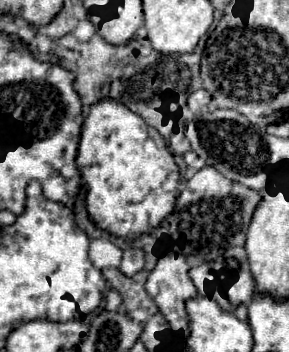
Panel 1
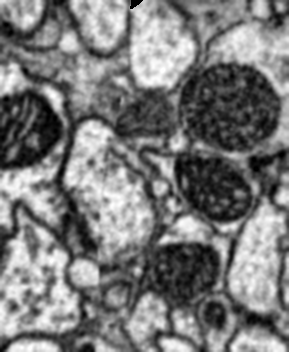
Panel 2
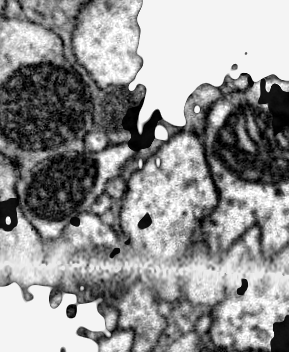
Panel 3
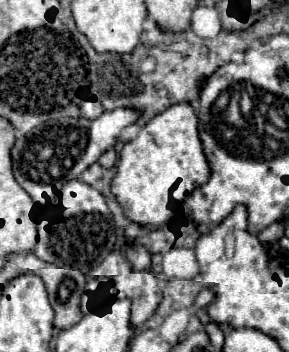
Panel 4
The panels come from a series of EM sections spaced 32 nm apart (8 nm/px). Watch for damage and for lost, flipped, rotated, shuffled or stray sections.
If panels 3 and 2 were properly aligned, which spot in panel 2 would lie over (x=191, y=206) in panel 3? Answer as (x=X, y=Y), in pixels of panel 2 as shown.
(x=85, y=189)

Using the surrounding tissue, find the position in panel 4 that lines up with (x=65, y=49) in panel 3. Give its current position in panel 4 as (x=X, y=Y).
(x=64, y=15)

